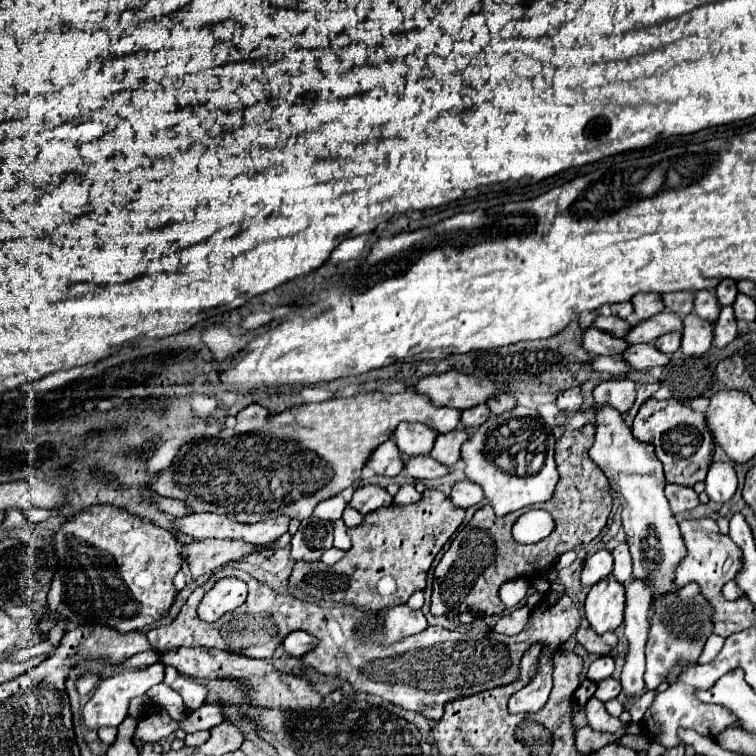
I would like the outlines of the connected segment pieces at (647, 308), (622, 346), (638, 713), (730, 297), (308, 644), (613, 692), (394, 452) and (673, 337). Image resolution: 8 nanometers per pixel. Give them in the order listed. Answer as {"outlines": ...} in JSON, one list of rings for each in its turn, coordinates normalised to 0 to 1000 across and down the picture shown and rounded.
{"outlines":[[[[841,388],[836,393],[836,401],[839,401],[841,425],[854,425],[854,422],[865,419],[868,414],[878,411],[876,390],[868,390],[868,388]]],[[[780,433],[772,438],[772,462],[783,470],[823,470],[833,454],[828,454],[825,448],[810,446],[788,433]]],[[[854,914],[852,919],[844,919],[844,922],[833,922],[833,925],[828,925],[823,933],[825,933],[825,938],[836,946],[836,954],[839,956],[847,956],[849,954],[849,948],[852,948],[852,940],[860,935],[860,930],[862,930],[862,922],[865,922],[868,917],[865,914]]],[[[958,369],[952,374],[952,380],[947,380],[947,393],[950,393],[952,403],[968,403],[974,390],[976,390],[976,382],[974,382],[974,372],[968,372],[968,369]]],[[[389,835],[389,837],[381,840],[378,848],[373,851],[373,856],[378,858],[378,864],[384,864],[384,866],[389,866],[389,869],[405,866],[405,864],[413,861],[418,853],[421,853],[421,845],[413,843],[410,837],[402,837],[402,835]]],[[[804,896],[804,898],[799,898],[799,901],[794,901],[794,903],[791,903],[791,911],[788,911],[786,922],[788,922],[788,925],[794,925],[794,927],[807,927],[807,925],[815,925],[820,914],[823,914],[820,901],[815,901],[815,898]]],[[[516,581],[513,586],[505,586],[497,599],[492,599],[492,607],[487,610],[484,618],[489,618],[500,628],[511,631],[524,631],[534,620],[537,607],[529,602],[524,586]]],[[[884,440],[884,443],[876,443],[865,459],[873,462],[876,467],[894,467],[899,462],[899,454],[902,454],[902,443],[899,440]]]]}

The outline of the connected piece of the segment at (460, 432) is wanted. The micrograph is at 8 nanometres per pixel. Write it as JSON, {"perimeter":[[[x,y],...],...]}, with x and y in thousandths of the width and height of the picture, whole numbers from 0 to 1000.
{"perimeter":[[[601,567],[590,575],[582,575],[582,581],[577,581],[577,591],[571,594],[569,602],[577,610],[598,618],[608,607],[608,591],[616,581],[619,581],[619,573],[614,567]]]}

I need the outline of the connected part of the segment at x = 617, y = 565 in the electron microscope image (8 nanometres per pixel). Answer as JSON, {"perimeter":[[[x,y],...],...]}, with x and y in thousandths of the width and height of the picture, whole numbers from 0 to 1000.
{"perimeter":[[[820,718],[812,729],[812,761],[815,766],[820,766],[820,771],[828,771],[836,763],[836,739],[833,739],[833,729],[828,718]]]}

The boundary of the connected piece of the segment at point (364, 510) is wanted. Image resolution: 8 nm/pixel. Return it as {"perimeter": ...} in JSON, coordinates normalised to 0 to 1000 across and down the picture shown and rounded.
{"perimeter":[[[481,642],[474,644],[463,660],[463,671],[468,671],[471,676],[476,676],[479,681],[487,681],[503,671],[511,671],[519,665],[519,655],[513,655],[511,647],[500,644],[500,642]]]}

